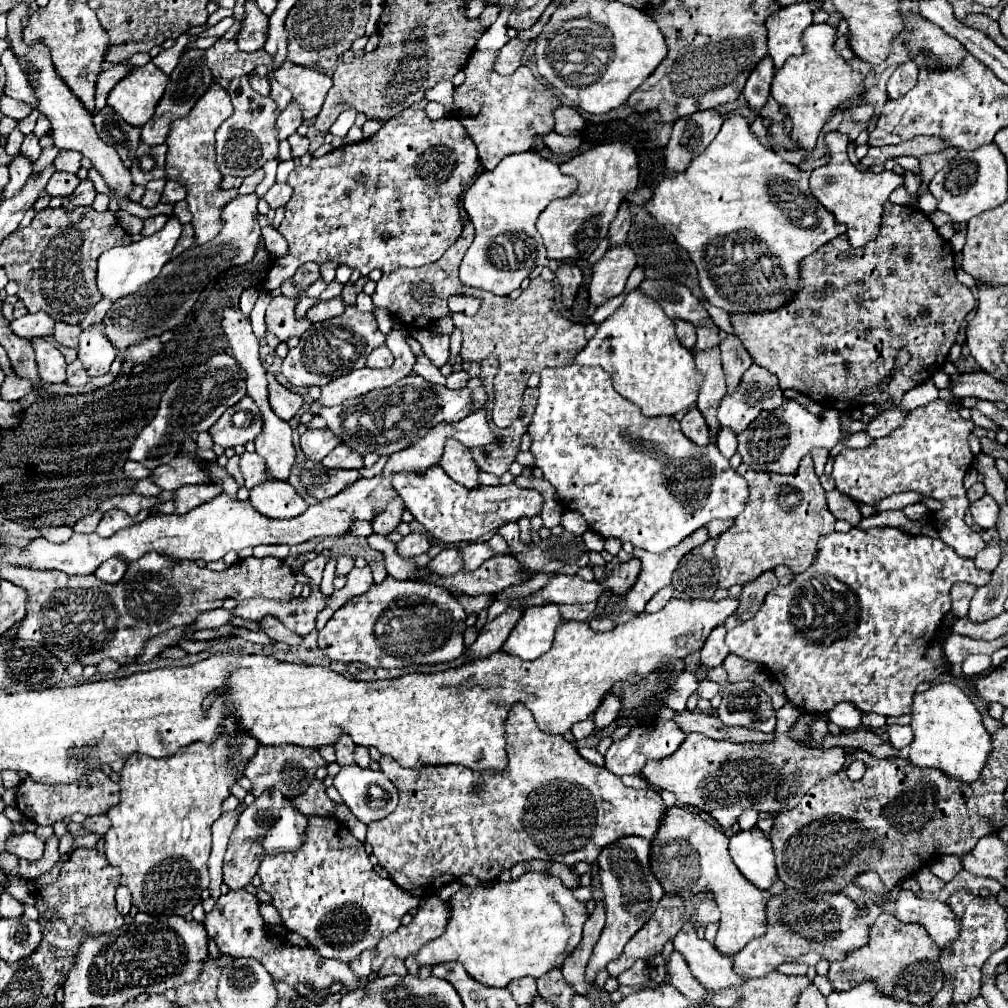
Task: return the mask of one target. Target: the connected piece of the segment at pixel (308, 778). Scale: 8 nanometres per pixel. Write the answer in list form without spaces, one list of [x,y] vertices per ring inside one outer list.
[[[281,744],[281,746],[259,746],[255,756],[247,762],[245,766],[245,776],[251,780],[251,794],[261,796],[263,790],[267,788],[277,788],[283,792],[285,798],[293,800],[299,794],[309,788],[309,784],[315,778],[315,770],[327,766],[319,750],[313,748],[303,748],[295,744]]]

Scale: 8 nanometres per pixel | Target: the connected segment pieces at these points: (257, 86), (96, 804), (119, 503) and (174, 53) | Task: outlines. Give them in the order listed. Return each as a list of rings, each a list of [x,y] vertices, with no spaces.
[[[249,74],[249,80],[251,80],[253,90],[257,90],[257,92],[263,94],[263,96],[269,96],[269,80],[267,80],[267,76],[255,76],[255,74]]]
[[[101,770],[93,772],[91,776],[87,776],[85,780],[77,782],[77,784],[69,784],[69,786],[45,786],[45,784],[37,784],[33,780],[25,780],[19,784],[17,788],[17,806],[21,810],[21,814],[25,814],[25,818],[37,822],[37,824],[55,824],[75,812],[83,812],[83,814],[105,814],[111,806],[115,806],[119,802],[119,784],[111,782],[109,776],[105,776]]]
[[[135,493],[122,495],[122,496],[114,496],[108,498],[107,500],[103,501],[99,506],[97,511],[99,512],[107,512],[111,509],[117,508],[124,510],[130,516],[136,516],[140,510],[142,509],[150,509],[156,504],[156,497],[151,496],[145,497],[140,496]]]
[[[184,32],[175,40],[175,46],[173,46],[173,48],[161,50],[151,62],[153,62],[159,70],[163,70],[165,74],[171,74],[171,72],[175,70],[177,62],[179,62],[179,56],[183,54],[183,50],[185,50],[185,46],[187,46],[187,42],[189,42],[189,37],[190,35]]]

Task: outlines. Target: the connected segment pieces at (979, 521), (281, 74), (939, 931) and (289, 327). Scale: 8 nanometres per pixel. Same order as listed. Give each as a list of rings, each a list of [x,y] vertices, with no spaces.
[[[985,494],[985,496],[979,498],[977,502],[973,502],[969,510],[971,510],[973,520],[975,520],[977,526],[981,526],[981,528],[985,528],[985,530],[995,526],[997,514],[999,514],[999,506],[997,506],[997,502],[995,502],[989,494]]]
[[[289,60],[277,70],[277,80],[295,94],[293,98],[303,106],[305,120],[313,120],[321,112],[323,100],[333,86],[329,74],[291,64]]]
[[[903,890],[895,906],[897,918],[901,922],[919,922],[921,926],[925,926],[925,930],[941,950],[949,948],[961,932],[961,920],[947,904],[939,900],[923,900],[911,890]]]
[[[283,294],[273,298],[269,308],[267,308],[267,330],[273,332],[281,342],[293,338],[293,336],[301,336],[305,330],[309,330],[313,324],[307,318],[295,318],[295,306],[297,300],[293,298],[285,298]]]

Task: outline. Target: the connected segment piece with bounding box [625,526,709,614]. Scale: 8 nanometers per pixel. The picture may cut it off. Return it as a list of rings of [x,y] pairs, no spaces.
[[[703,526],[703,528],[697,528],[697,532],[689,534],[681,544],[677,544],[677,546],[673,546],[667,552],[661,552],[661,554],[635,548],[633,556],[639,558],[643,566],[641,566],[641,572],[639,572],[635,586],[625,596],[627,608],[635,614],[641,614],[645,610],[647,600],[651,600],[651,596],[655,592],[659,592],[661,588],[671,584],[671,576],[673,576],[679,560],[691,548],[701,546],[707,538],[709,538],[709,530],[707,530],[707,526]]]

